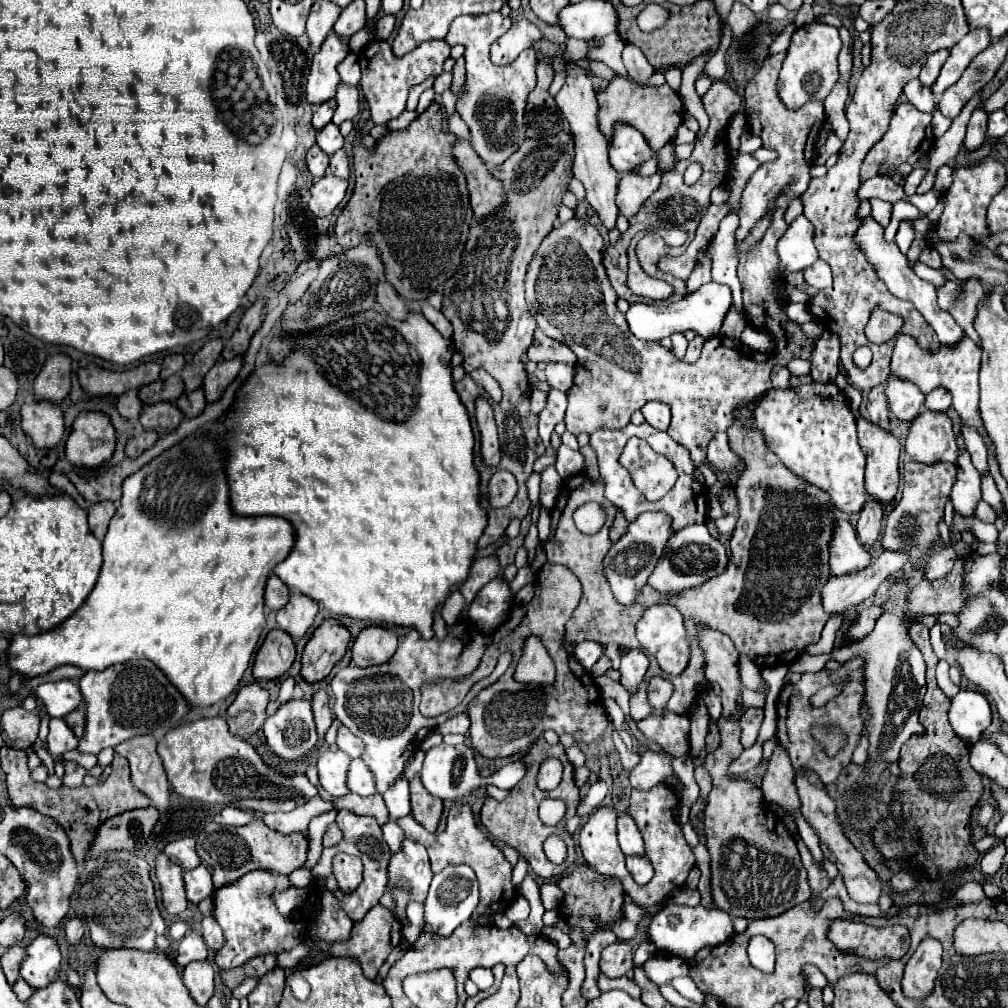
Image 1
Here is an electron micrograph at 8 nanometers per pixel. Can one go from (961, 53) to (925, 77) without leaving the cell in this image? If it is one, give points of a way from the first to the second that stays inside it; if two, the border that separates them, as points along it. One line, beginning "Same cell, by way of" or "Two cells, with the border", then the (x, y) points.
Two cells, with the border (931, 88), (934, 85), (934, 82), (937, 81), (937, 77), (939, 76), (939, 73), (941, 72), (943, 65), (947, 62), (949, 50)

